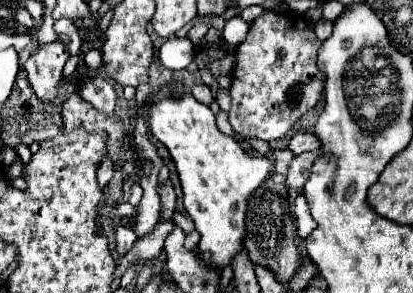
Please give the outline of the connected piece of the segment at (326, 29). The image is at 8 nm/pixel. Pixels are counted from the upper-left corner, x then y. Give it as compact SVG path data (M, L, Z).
M318 20L316 22L316 26L314 26L314 32L316 32L316 36L324 42L324 40L328 40L328 36L330 36L330 32L332 32L332 28L334 28L334 22L330 22L330 20Z

